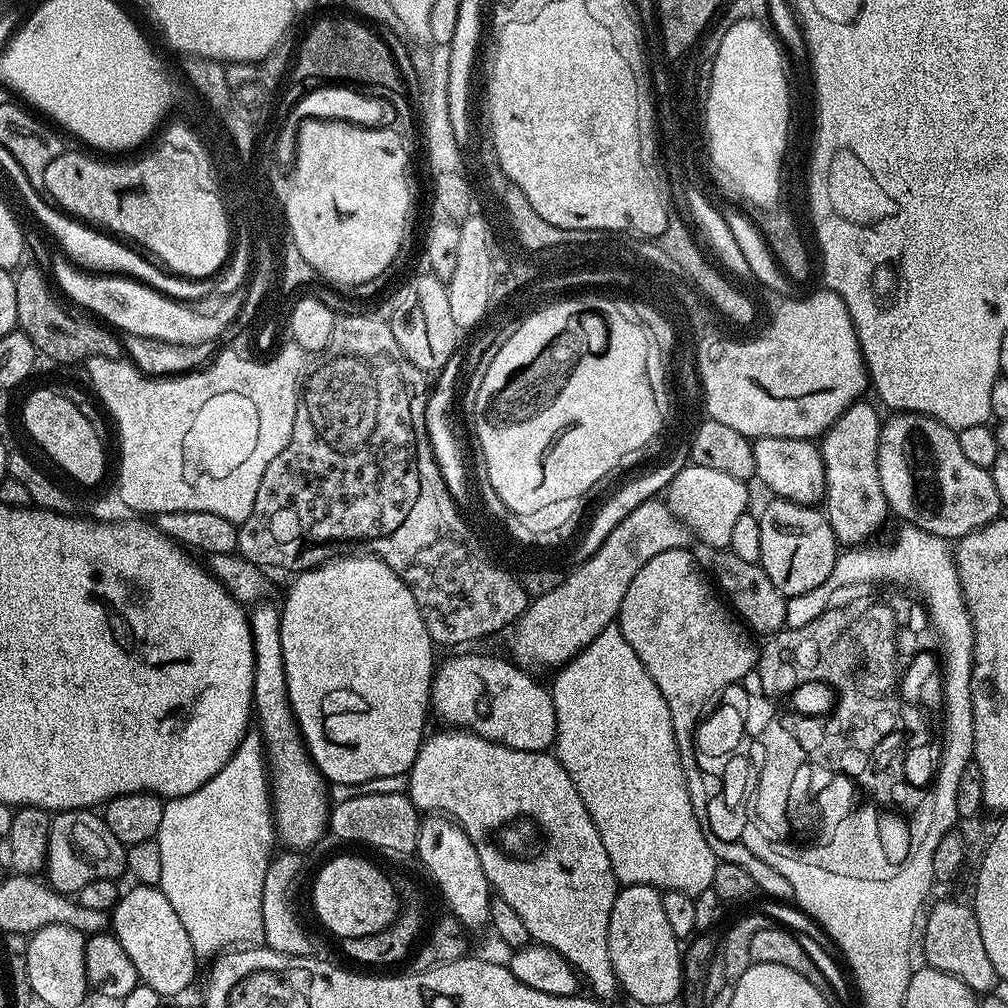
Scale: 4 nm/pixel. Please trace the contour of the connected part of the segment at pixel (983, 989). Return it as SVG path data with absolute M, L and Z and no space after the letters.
M940 900L930 908L927 909L928 917L926 912L922 920L927 967L937 968L958 978L971 992L991 993L995 989L992 987L998 984L998 977L994 962L990 962L990 954L986 954L986 946L982 943L982 930L978 930L975 907L971 903L963 904L960 900Z

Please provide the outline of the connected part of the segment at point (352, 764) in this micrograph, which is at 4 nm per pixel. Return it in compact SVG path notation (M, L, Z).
M359 554L360 556L340 556L329 559L323 564L318 564L314 568L301 571L300 576L292 585L288 588L288 597L285 598L284 604L280 608L280 633L282 634L282 658L284 659L284 669L286 670L286 686L288 687L288 697L290 698L290 706L292 707L292 713L296 715L296 723L300 725L300 735L304 737L304 746L308 750L308 755L312 757L313 762L316 763L316 767L320 769L321 776L325 781L331 782L332 780L336 784L364 784L360 786L368 786L371 780L384 780L387 776L400 776L403 777L405 773L411 769L414 758L418 754L420 745L424 743L426 739L426 731L424 732L424 723L427 722L428 716L430 717L430 705L432 703L432 678L434 675L434 669L437 667L438 659L432 651L434 651L434 645L430 634L426 630L426 622L422 618L420 613L420 607L418 602L414 598L414 594L407 586L402 582L402 578L398 578L398 574L394 574L394 570L390 570L390 566L386 566L386 562L377 558L372 554Z

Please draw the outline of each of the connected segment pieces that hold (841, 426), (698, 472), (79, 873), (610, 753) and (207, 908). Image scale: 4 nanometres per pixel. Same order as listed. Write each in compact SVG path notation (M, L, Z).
M861 398L849 405L818 440L826 470L822 508L841 545L857 546L871 541L875 537L872 535L883 526L884 519L890 516L888 499L878 478L878 442L882 416L876 413L875 403L867 404L866 401Z
M687 463L681 472L668 484L666 503L668 509L680 519L687 528L712 550L728 548L730 534L734 530L738 518L749 511L749 485L738 478L730 478L730 474L722 474L722 470L714 470L710 466L698 466Z
M75 808L52 816L44 868L48 872L47 883L54 890L65 894L79 894L86 882L94 882L98 878L116 880L119 872L123 873L127 866L126 845L117 838L114 830L110 830L103 815L87 808Z
M609 626L594 638L581 652L577 653L567 664L559 665L556 677L550 683L552 701L556 711L556 742L554 755L560 765L570 774L590 818L594 818L594 826L598 826L598 834L602 834L602 846L606 846L606 854L610 854L610 866L614 870L617 881L621 885L649 884L652 888L670 892L691 892L699 894L711 888L714 882L714 870L718 863L716 851L712 848L710 836L704 833L705 825L694 814L694 806L690 802L690 790L686 786L686 774L682 770L678 742L674 738L674 722L670 722L670 706L666 706L666 698L662 698L662 690L650 678L646 666L634 654L634 646L626 642L619 627Z
M249 730L244 733L240 740L240 745L234 750L234 754L214 778L210 778L198 790L194 790L185 796L173 796L165 803L162 810L162 826L158 826L154 837L158 842L158 850L162 850L162 878L158 885L160 891L166 894L170 906L174 906L174 914L182 918L182 926L186 926L186 934L190 934L190 942L195 950L197 957L209 958L231 949L233 946L248 946L253 942L259 941L264 935L262 926L262 882L266 880L266 870L268 863L272 860L274 849L272 847L278 844L276 835L276 822L272 814L272 794L270 791L270 769L264 750L264 740L259 731Z

